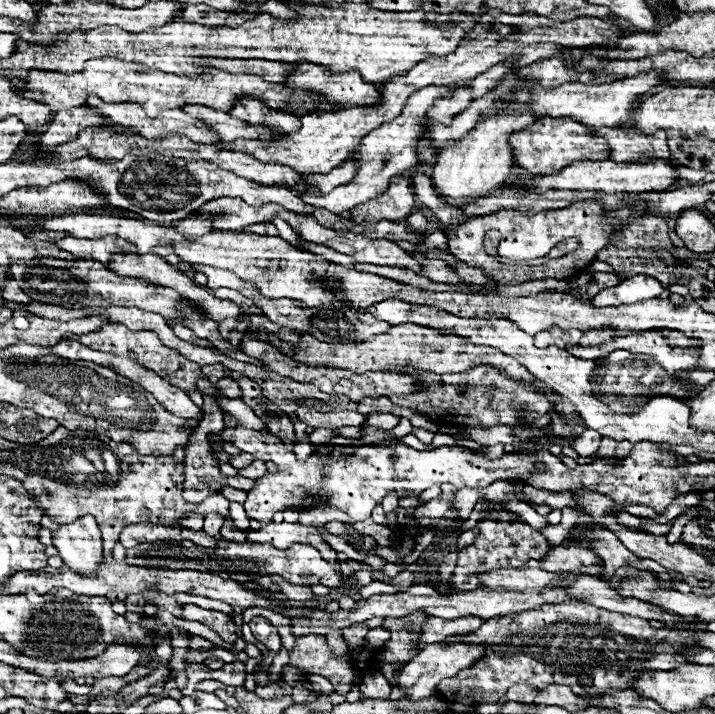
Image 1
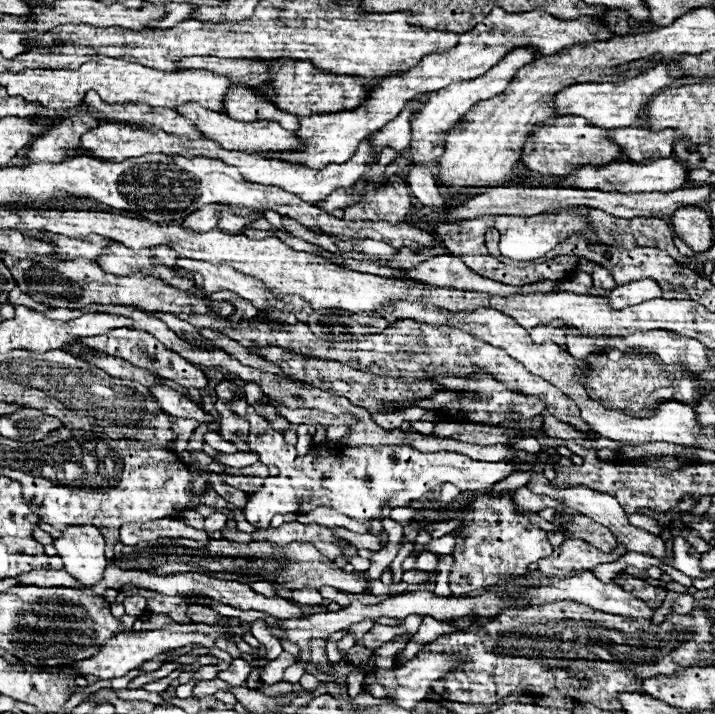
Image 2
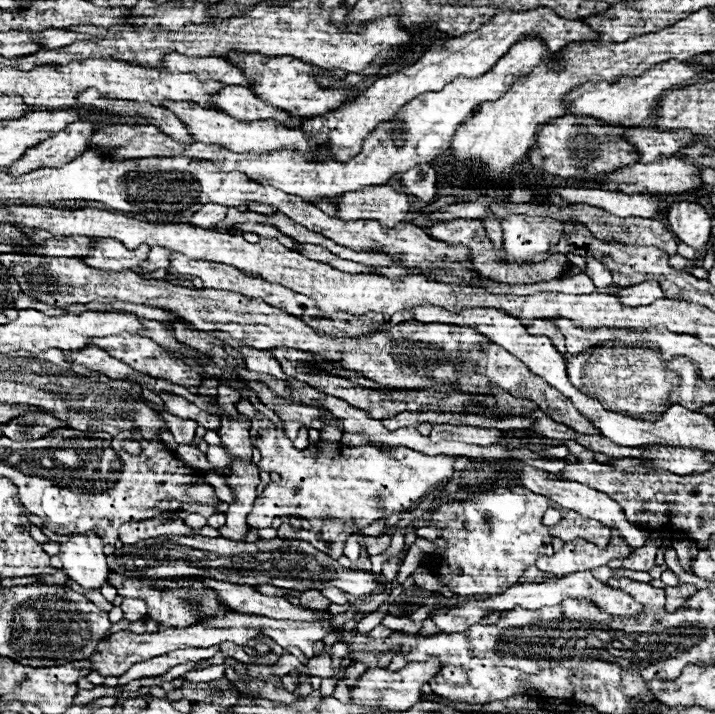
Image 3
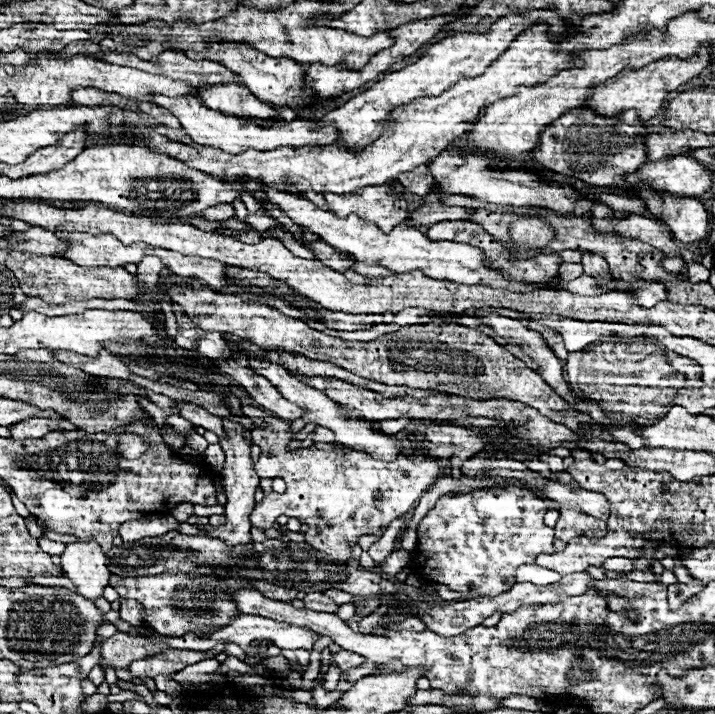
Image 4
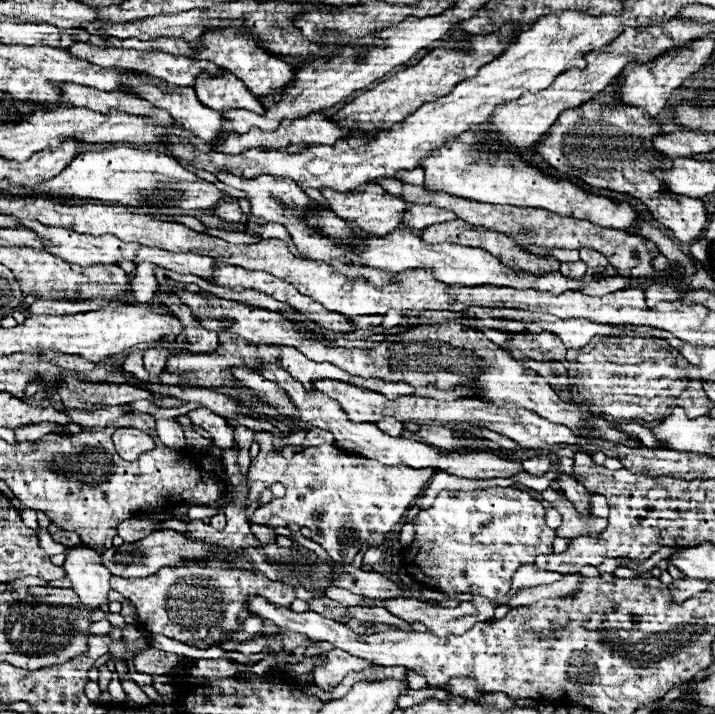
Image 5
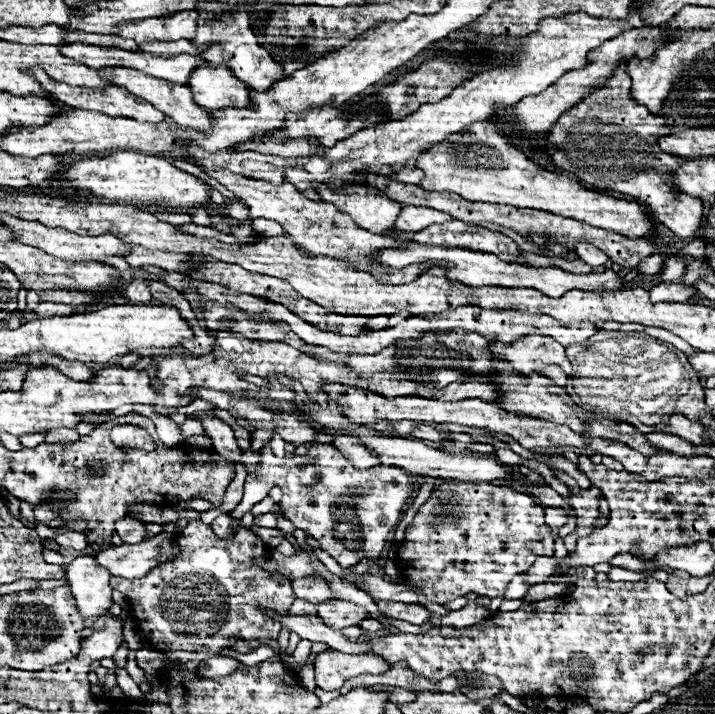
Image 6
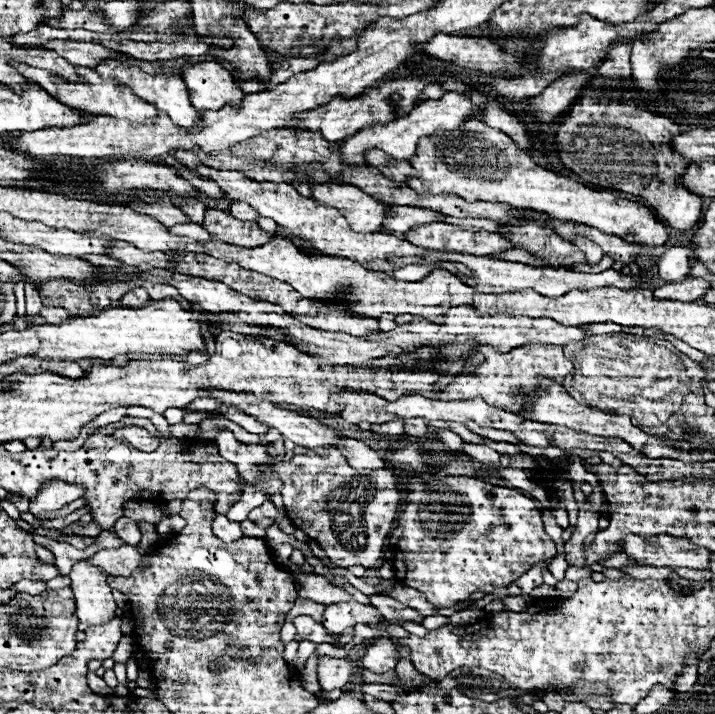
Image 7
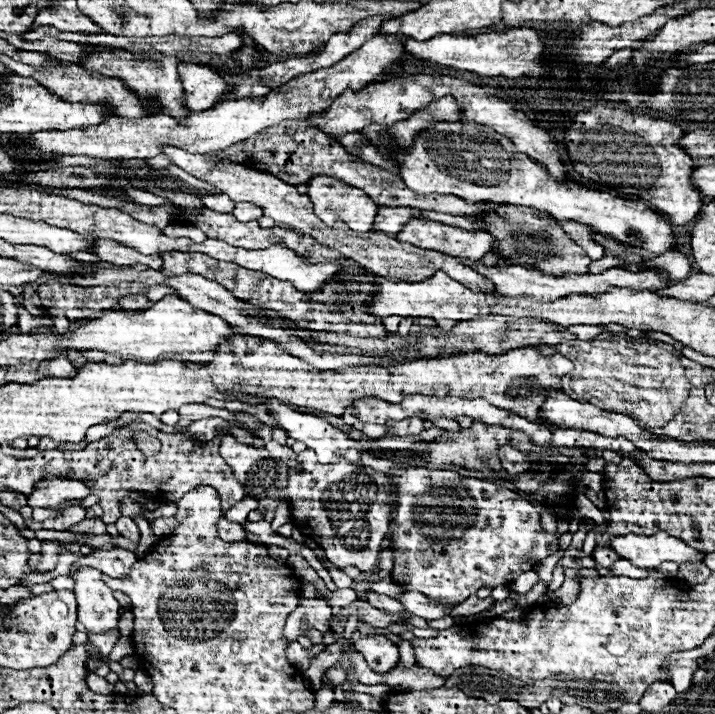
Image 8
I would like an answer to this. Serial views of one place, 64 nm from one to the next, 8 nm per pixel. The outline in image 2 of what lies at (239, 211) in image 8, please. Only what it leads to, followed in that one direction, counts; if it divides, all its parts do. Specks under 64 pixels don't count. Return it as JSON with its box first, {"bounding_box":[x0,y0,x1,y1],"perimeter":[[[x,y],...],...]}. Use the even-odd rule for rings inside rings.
{"bounding_box":[182,204,220,232],"perimeter":[[[210,204],[210,206],[200,208],[200,210],[194,212],[192,216],[184,218],[182,226],[190,228],[190,230],[202,230],[202,232],[208,232],[208,230],[216,228],[218,222],[220,222],[220,210],[218,210],[216,204],[214,204],[214,206]]]}

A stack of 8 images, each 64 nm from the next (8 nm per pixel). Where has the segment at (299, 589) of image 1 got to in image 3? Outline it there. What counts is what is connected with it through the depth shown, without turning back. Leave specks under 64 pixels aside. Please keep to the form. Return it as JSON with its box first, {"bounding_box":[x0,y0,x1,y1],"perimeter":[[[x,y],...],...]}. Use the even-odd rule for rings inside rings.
{"bounding_box":[300,592,332,610],"perimeter":[[[304,592],[300,596],[300,602],[304,608],[310,608],[310,610],[328,610],[332,604],[326,596],[322,596],[322,592]]]}

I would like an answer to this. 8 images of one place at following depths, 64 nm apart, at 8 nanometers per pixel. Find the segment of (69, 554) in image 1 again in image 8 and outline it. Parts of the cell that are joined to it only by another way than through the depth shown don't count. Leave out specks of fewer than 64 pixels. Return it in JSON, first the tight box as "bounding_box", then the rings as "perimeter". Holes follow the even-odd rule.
{"bounding_box":[72,568,120,634],"perimeter":[[[80,568],[72,574],[76,580],[76,600],[78,600],[78,620],[88,632],[106,634],[118,630],[120,604],[114,600],[112,590],[102,582],[100,570]]]}

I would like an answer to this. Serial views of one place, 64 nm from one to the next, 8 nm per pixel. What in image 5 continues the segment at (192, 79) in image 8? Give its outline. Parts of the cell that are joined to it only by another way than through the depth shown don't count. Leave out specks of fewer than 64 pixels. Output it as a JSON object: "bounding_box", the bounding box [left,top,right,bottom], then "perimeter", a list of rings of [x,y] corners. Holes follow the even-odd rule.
{"bounding_box":[194,72,264,114],"perimeter":[[[202,72],[196,76],[194,84],[198,100],[218,112],[226,112],[228,108],[244,108],[256,114],[262,114],[264,108],[260,108],[260,102],[256,96],[248,92],[248,88],[230,72],[220,72],[216,76]]]}

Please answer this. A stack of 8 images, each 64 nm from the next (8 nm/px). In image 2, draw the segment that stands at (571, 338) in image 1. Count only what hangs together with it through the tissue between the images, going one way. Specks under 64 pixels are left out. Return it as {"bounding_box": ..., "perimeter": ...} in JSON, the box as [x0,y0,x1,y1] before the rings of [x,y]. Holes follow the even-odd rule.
{"bounding_box":[529,324,566,344],"perimeter":[[[548,324],[538,325],[536,328],[531,329],[529,334],[536,344],[540,344],[547,339],[554,342],[557,338],[563,339],[564,337],[564,341],[566,338],[564,328],[552,327]]]}

